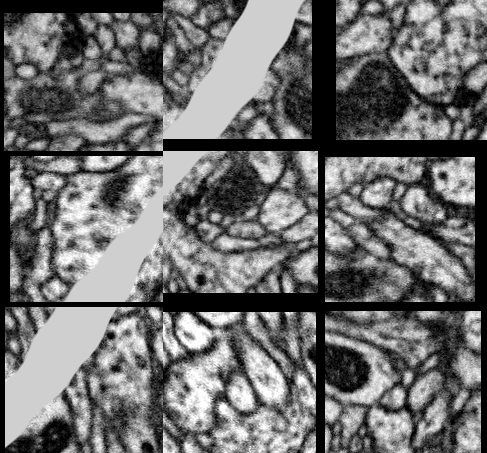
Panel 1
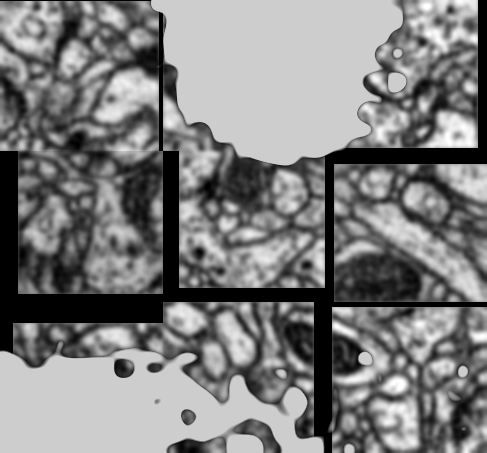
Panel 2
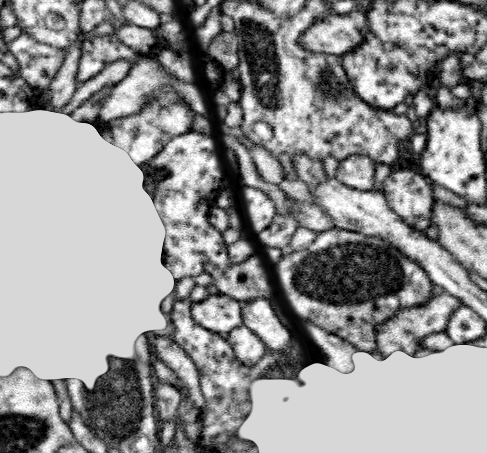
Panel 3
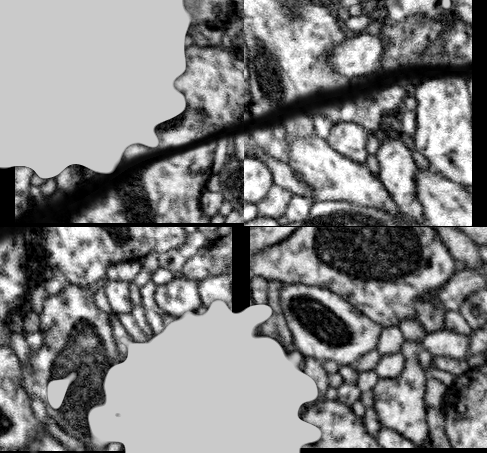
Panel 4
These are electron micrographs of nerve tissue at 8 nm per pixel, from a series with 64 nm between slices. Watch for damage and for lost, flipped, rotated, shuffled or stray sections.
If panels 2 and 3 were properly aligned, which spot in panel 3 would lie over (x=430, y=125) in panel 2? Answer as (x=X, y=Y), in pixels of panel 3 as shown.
(x=428, y=132)

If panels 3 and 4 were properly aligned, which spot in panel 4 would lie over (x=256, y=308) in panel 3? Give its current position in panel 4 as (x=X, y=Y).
(x=215, y=291)

